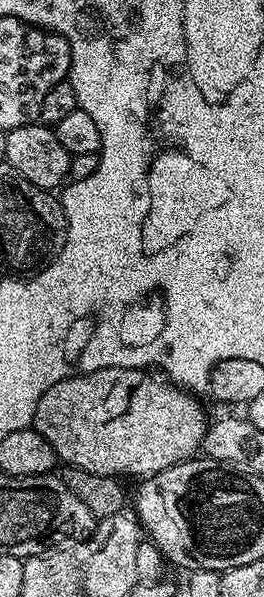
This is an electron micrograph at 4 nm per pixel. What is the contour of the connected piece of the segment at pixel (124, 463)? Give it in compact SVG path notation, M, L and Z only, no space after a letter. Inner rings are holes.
M96 369L92 373L68 377L56 385L52 385L52 389L48 389L44 393L44 397L40 397L40 401L36 405L36 413L34 414L33 430L38 431L40 437L44 437L44 441L48 441L48 445L52 445L52 449L63 464L79 467L88 473L100 473L101 475L112 475L115 477L123 477L122 475L145 477L160 473L172 465L184 462L185 459L197 456L202 446L202 439L206 436L206 428L208 426L205 409L194 400L197 398L191 392L170 381L161 383L160 380L153 379L150 375L153 374L147 373L142 369Z

